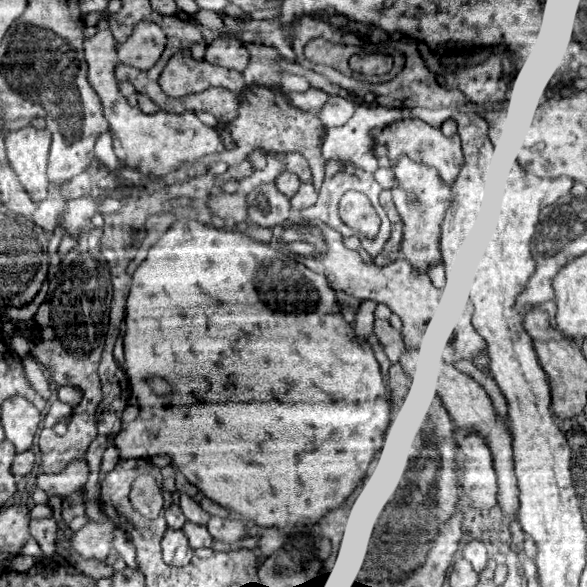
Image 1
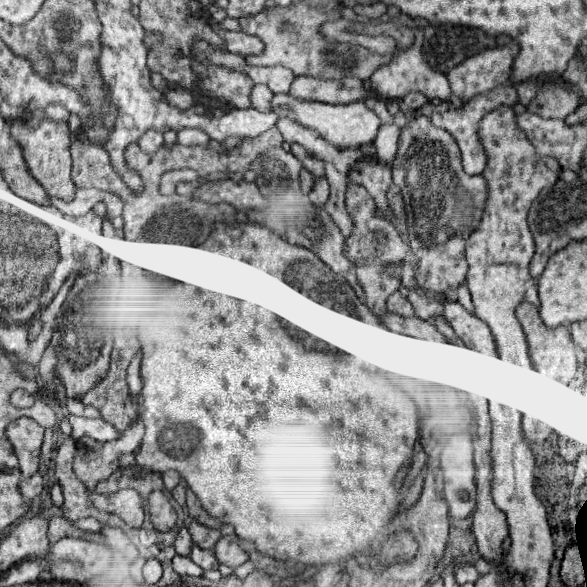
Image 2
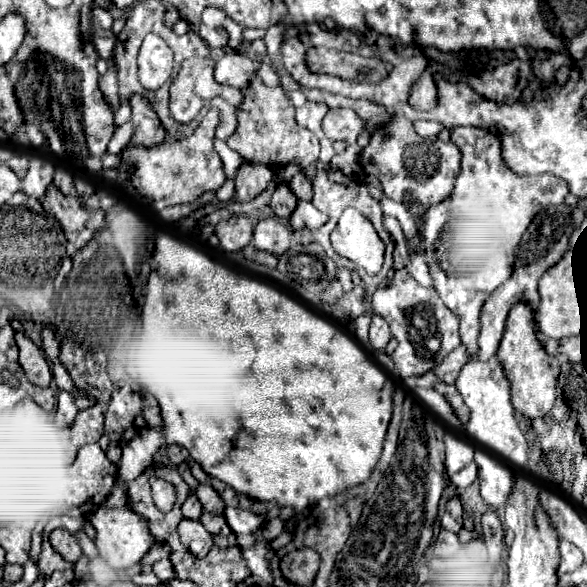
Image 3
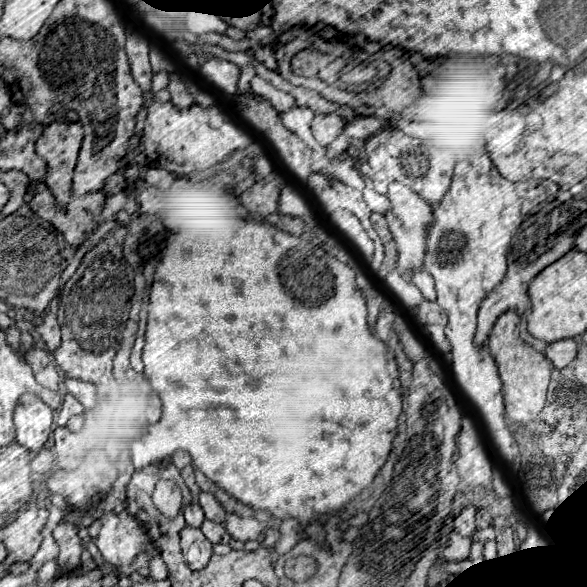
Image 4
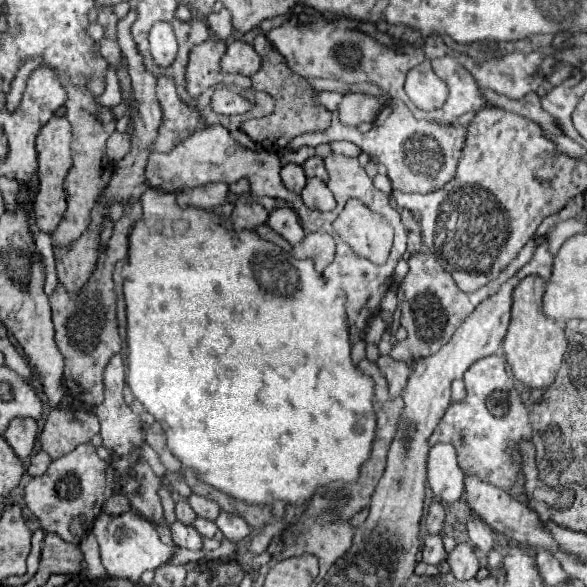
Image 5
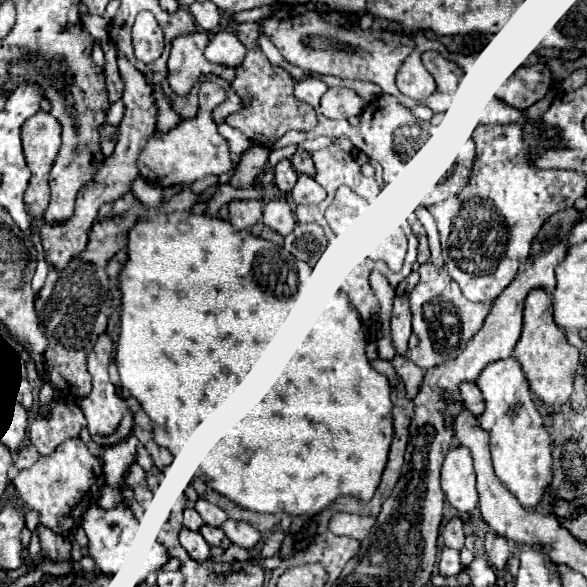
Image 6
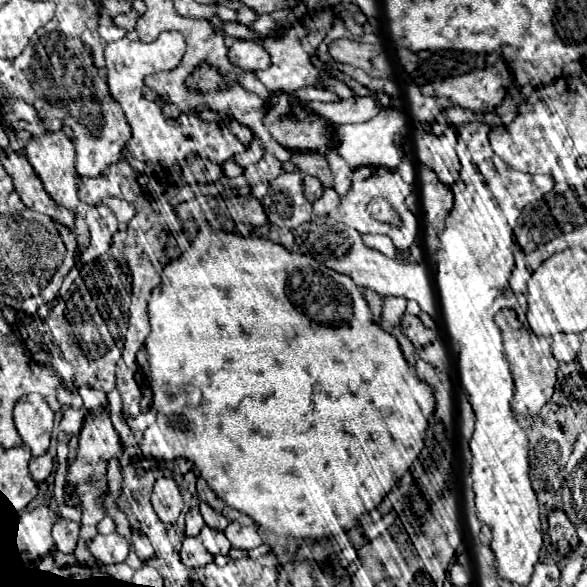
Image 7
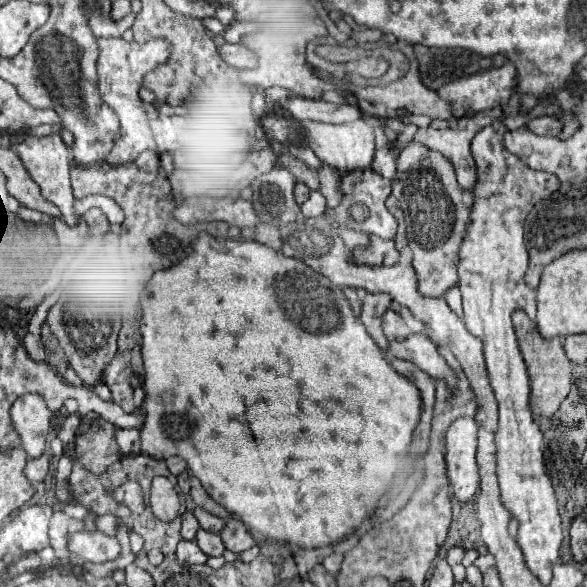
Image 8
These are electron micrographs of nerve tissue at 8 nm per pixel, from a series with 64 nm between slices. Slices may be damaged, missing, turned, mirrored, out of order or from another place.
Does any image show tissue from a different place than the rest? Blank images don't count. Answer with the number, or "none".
none

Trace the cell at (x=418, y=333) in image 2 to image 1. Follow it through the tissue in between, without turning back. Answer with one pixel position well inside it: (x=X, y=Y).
(x=465, y=398)

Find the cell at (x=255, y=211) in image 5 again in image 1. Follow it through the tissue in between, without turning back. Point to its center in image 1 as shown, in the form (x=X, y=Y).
(x=232, y=207)

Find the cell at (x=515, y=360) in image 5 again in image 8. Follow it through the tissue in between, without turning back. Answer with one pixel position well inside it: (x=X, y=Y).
(x=549, y=368)

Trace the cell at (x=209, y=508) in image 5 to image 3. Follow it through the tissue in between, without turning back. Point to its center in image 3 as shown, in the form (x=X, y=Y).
(x=212, y=501)

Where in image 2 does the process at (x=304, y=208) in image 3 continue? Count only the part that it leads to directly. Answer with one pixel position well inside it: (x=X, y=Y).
(x=320, y=196)

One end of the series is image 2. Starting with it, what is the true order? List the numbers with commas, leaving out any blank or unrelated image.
2, 8, 7, 1, 4, 3, 6, 5

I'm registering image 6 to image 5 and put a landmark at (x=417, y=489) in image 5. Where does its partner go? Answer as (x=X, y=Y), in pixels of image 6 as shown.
(x=430, y=498)

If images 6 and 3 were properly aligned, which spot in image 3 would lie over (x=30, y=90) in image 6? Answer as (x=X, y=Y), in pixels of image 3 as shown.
(x=33, y=116)

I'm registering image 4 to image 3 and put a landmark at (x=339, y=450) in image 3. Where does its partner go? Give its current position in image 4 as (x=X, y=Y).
(x=343, y=454)

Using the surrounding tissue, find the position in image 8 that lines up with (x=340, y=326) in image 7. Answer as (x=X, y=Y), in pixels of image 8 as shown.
(x=322, y=328)

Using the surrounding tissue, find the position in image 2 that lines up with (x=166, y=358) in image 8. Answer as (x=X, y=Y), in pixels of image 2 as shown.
(x=161, y=372)

